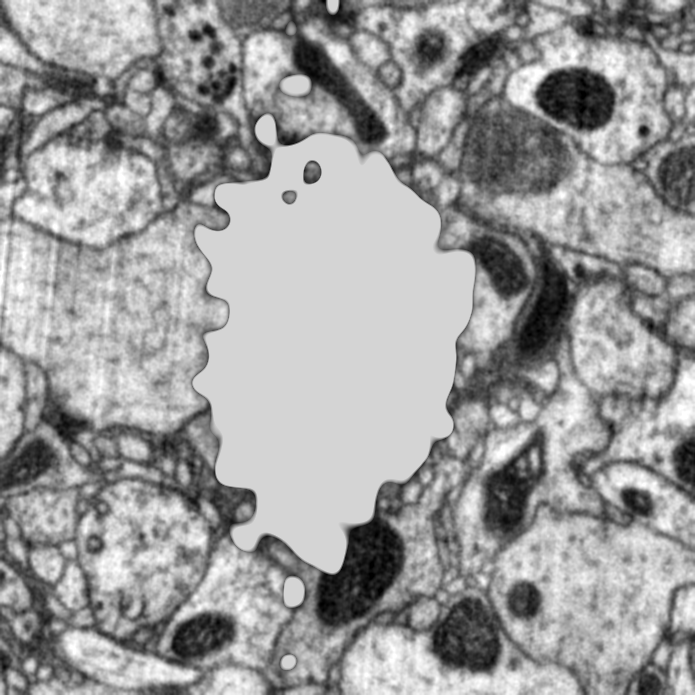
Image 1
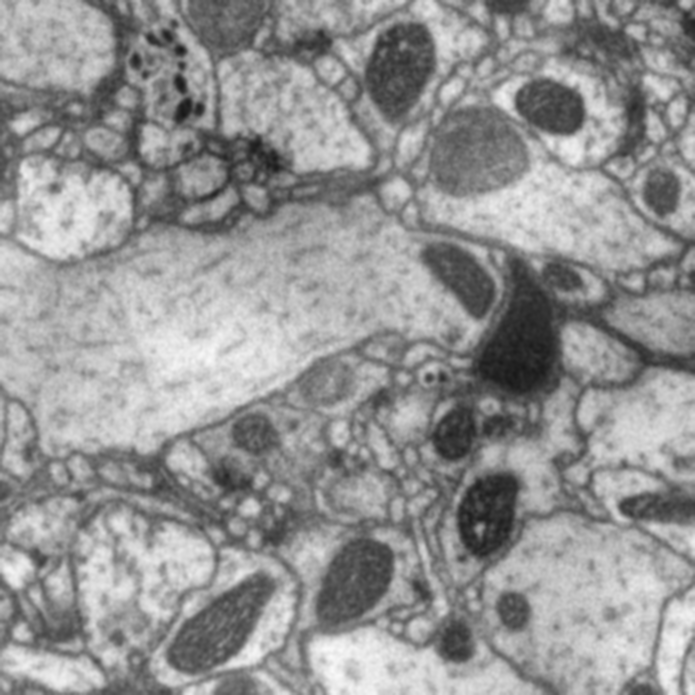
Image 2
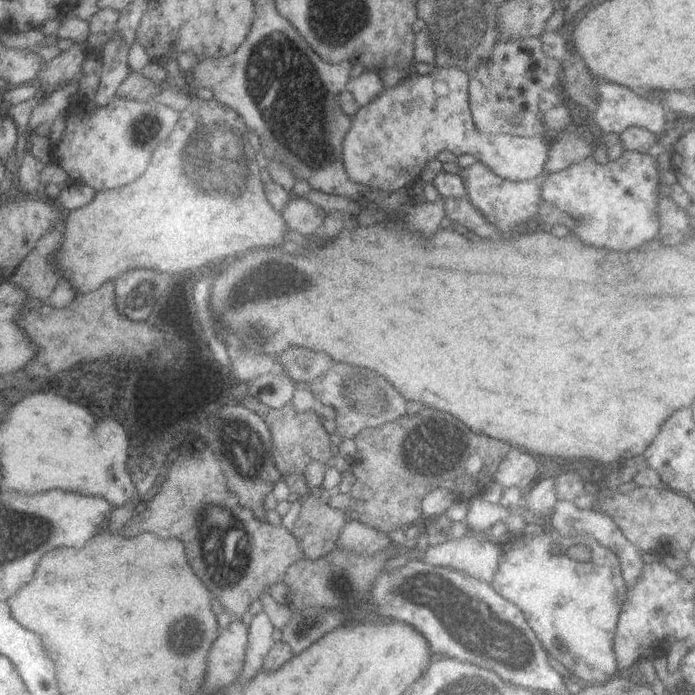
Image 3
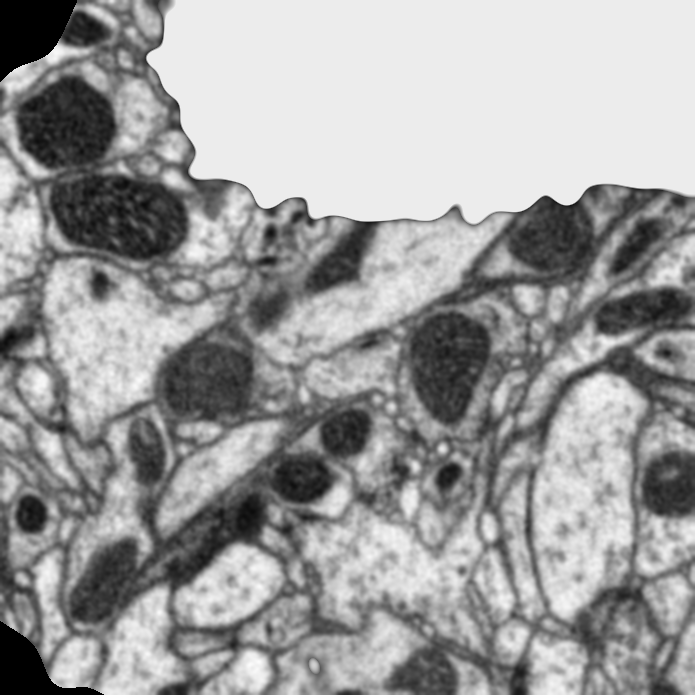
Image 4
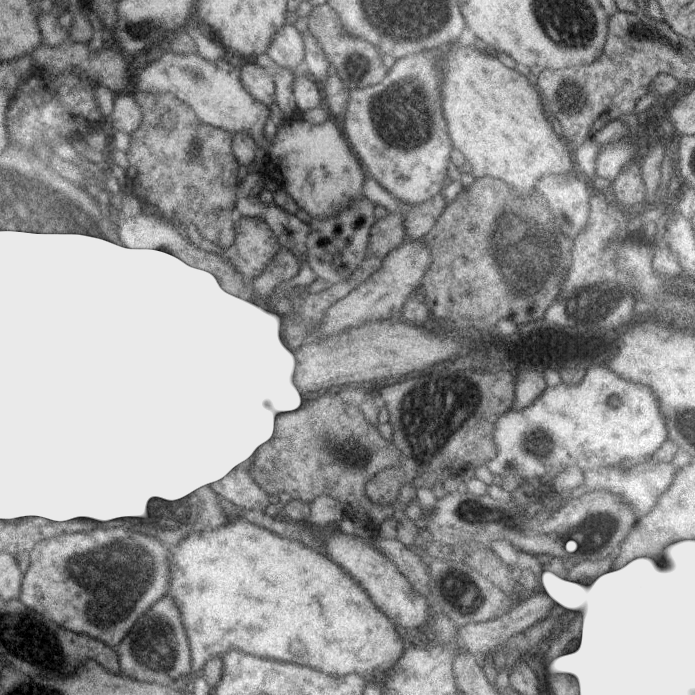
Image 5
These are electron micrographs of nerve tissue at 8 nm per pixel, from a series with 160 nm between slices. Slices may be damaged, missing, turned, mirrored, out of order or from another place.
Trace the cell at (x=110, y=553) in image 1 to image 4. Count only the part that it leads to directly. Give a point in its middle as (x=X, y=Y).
(x=681, y=353)

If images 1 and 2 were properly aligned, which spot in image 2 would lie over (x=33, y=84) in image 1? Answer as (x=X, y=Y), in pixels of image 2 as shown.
(x=4, y=104)

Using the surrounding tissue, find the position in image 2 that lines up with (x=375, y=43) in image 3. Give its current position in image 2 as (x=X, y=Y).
(x=310, y=31)

